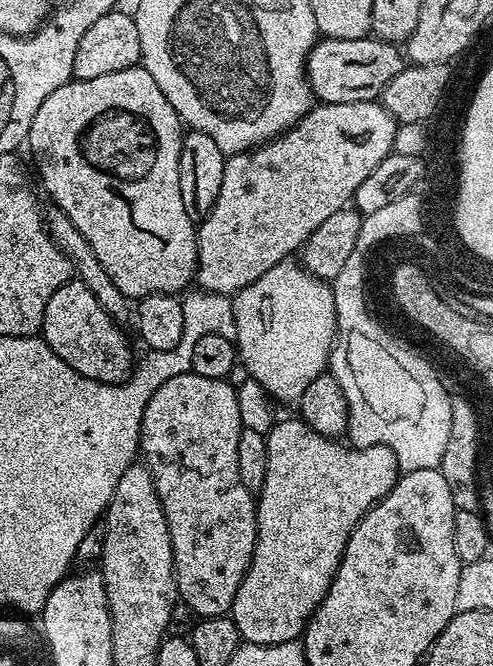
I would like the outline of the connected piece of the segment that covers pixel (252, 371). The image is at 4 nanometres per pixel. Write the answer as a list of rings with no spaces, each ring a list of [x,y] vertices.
[[[285,262],[266,270],[262,278],[250,282],[250,286],[232,296],[232,305],[239,363],[246,366],[251,379],[257,380],[273,401],[295,405],[302,394],[306,394],[306,386],[310,386],[314,378],[325,375],[328,356],[336,343],[336,311],[331,283],[318,279],[299,263],[292,263]]]

